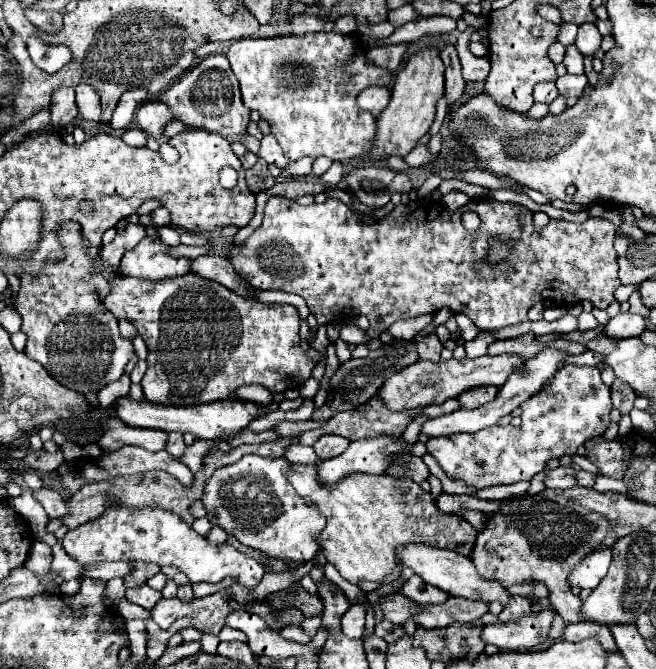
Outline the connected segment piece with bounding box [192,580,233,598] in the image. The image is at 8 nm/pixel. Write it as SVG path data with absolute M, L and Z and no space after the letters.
M223 580L217 584L210 583L195 583L192 584L192 589L195 594L195 597L202 598L208 595L212 595L219 591L225 590L229 587L229 584L233 584L233 580Z

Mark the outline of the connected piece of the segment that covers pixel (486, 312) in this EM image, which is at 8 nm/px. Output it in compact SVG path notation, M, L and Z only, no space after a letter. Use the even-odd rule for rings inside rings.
M271 196L265 204L265 216L263 216L263 222L261 226L249 236L249 240L245 242L245 246L241 248L233 248L233 266L237 270L239 276L243 276L253 288L261 288L261 290L283 290L283 292L293 292L293 294L299 294L301 298L305 298L309 310L315 314L317 322L319 324L329 324L329 322L337 322L341 324L343 320L349 320L353 316L359 316L359 314L365 314L371 322L371 330L377 332L377 336L387 330L395 320L401 320L401 318L413 318L413 316L419 316L419 314L425 314L425 312L437 312L441 308L451 308L455 314L465 314L473 320L473 324L479 328L479 330L499 330L499 328L505 328L505 326L511 326L511 324L517 324L517 322L525 322L527 320L527 310L539 302L539 300L547 300L547 302L555 302L555 304L577 304L581 300L591 300L595 308L607 308L615 298L613 298L613 292L615 288L621 284L619 278L617 278L617 254L615 254L615 248L613 248L613 242L615 242L615 224L611 224L609 220L603 220L603 218L589 218L585 220L583 224L575 224L575 222L565 222L565 220L551 220L545 228L541 230L535 230L533 228L533 212L523 208L523 206L517 206L517 204L505 204L505 202L497 202L497 200L487 200L487 198L473 198L467 206L463 206L461 210L449 214L443 204L439 202L431 202L431 200L425 200L425 202L411 202L411 204L399 204L393 208L391 212L391 218L385 216L381 218L379 222L375 224L363 224L361 218L347 206L343 204L341 200L327 200L323 204L309 204L309 206L301 206L297 204L295 200L287 200L287 198L281 198L281 196ZM467 210L473 210L479 214L481 218L481 228L475 230L475 232L467 232L461 224L461 214L467 212ZM489 236L509 236L509 238L515 238L517 240L517 246L513 248L513 252L509 254L509 260L497 264L497 266L487 266L487 252L489 252L489 244L487 244L487 238Z

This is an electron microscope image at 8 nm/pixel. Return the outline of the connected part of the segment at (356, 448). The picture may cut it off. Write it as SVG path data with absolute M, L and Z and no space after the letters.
M387 436L351 442L343 454L329 460L319 460L315 464L317 478L321 480L323 488L333 488L341 480L357 472L381 474L389 464L389 456L405 452L405 446L409 448L409 444L405 444L403 438L389 440Z

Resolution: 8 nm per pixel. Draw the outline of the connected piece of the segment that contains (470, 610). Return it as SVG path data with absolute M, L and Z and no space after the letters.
M449 597L445 602L435 606L425 606L425 612L417 616L415 624L423 628L445 628L453 622L471 622L487 614L489 604L460 597Z

